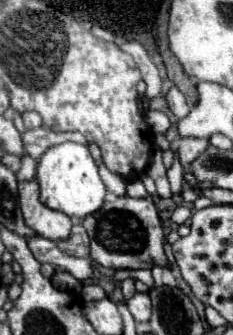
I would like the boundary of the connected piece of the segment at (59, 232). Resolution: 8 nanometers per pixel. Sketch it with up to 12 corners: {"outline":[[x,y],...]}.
{"outline":[[38,181],[18,183],[28,227],[40,237],[68,237],[72,219],[40,203]]}

